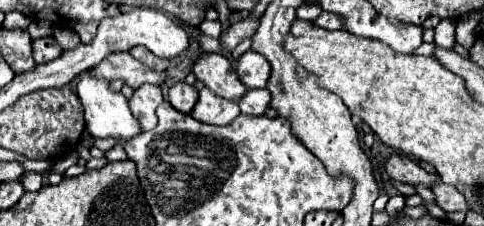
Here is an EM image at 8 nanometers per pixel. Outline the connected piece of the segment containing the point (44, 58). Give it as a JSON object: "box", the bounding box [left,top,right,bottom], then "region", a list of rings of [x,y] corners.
{"box":[33,36,63,64],"region":[[[51,36],[47,38],[37,38],[33,40],[33,60],[37,64],[45,64],[45,62],[51,62],[55,60],[57,56],[61,56],[63,48],[59,46],[59,42]]]}

